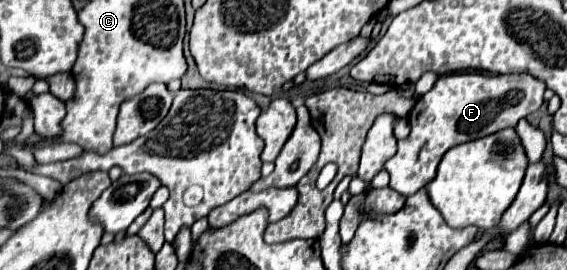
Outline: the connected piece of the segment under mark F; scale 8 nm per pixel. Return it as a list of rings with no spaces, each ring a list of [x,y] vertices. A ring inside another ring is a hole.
[[[451,73],[451,75],[439,77],[435,87],[429,93],[425,93],[423,97],[417,99],[415,107],[409,113],[411,133],[409,133],[407,139],[399,141],[397,153],[385,163],[385,169],[391,175],[391,183],[389,185],[395,191],[399,191],[401,195],[405,195],[405,197],[417,193],[421,187],[425,187],[427,183],[433,181],[441,157],[451,147],[461,145],[461,143],[469,143],[469,141],[475,141],[475,139],[481,139],[481,137],[487,137],[491,133],[497,133],[497,131],[505,129],[505,127],[515,127],[515,123],[519,123],[519,119],[527,117],[529,113],[533,113],[533,111],[537,111],[541,107],[543,91],[545,91],[545,83],[541,83],[539,79],[531,77],[529,73],[519,73],[519,75]]]

